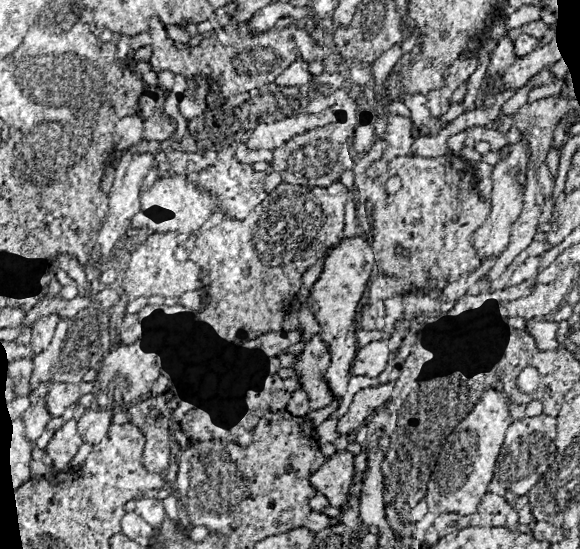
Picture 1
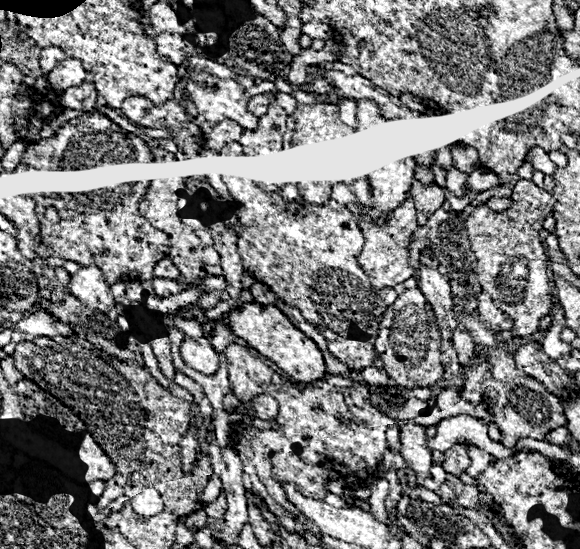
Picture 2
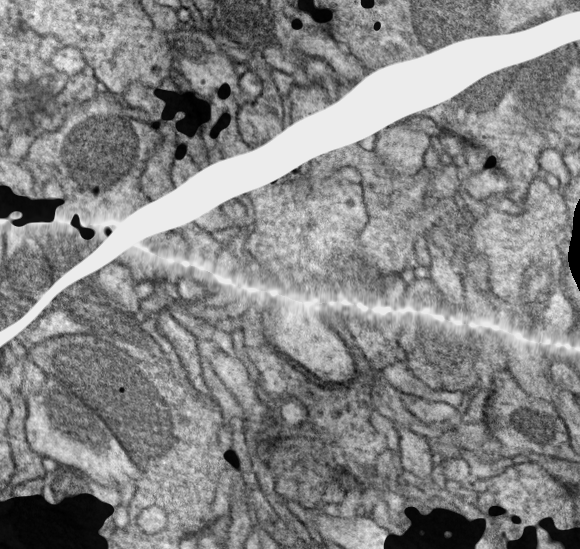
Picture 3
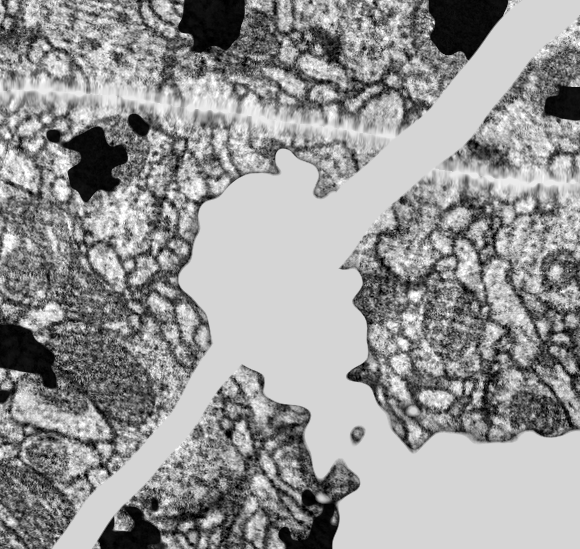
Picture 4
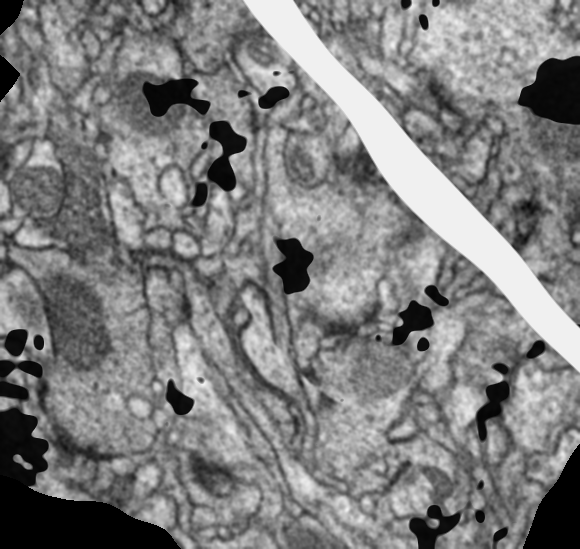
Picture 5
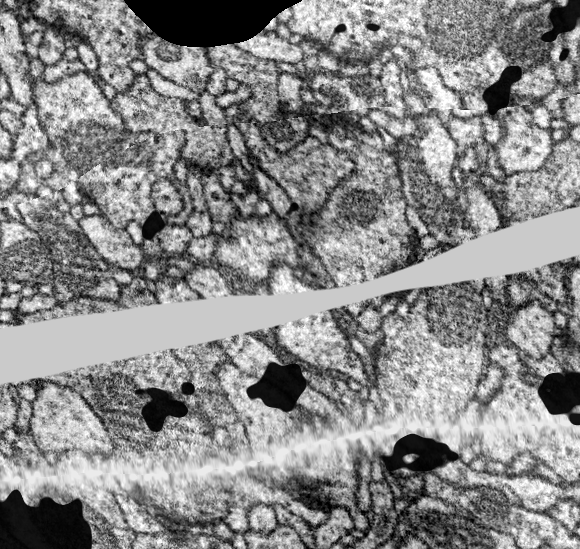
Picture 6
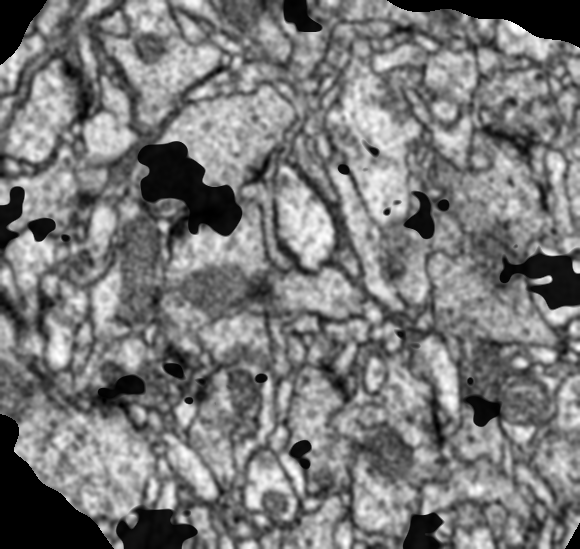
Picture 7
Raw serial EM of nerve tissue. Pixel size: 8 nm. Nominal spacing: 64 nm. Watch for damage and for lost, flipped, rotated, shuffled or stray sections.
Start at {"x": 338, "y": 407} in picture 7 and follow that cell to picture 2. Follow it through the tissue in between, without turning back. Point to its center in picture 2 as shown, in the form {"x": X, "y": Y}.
{"x": 186, "y": 136}

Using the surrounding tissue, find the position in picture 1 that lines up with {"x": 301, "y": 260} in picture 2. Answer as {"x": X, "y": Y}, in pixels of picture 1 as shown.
{"x": 254, "y": 275}

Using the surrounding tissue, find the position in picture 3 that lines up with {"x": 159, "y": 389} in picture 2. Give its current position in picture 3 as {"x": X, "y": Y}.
{"x": 188, "y": 399}

